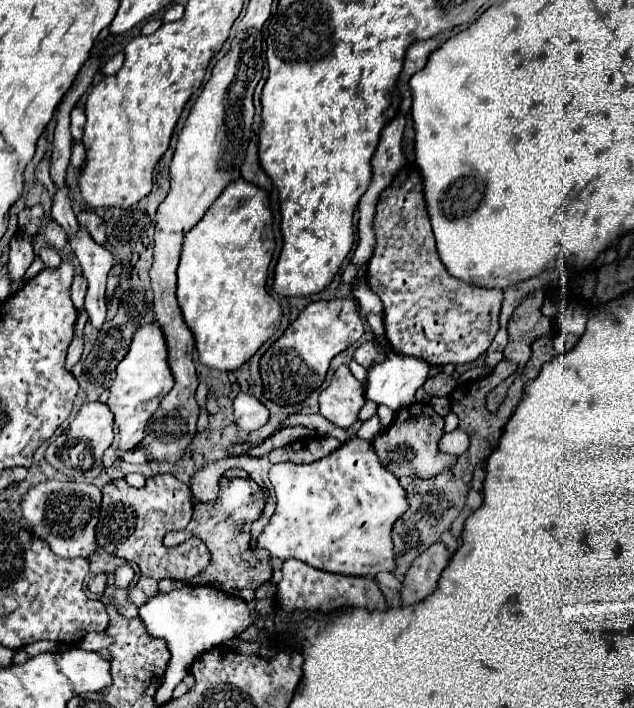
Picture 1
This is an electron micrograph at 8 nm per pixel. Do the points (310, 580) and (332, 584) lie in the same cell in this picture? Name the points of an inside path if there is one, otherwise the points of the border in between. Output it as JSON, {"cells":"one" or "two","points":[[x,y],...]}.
{"cells":"one","points":[[313,576]]}

